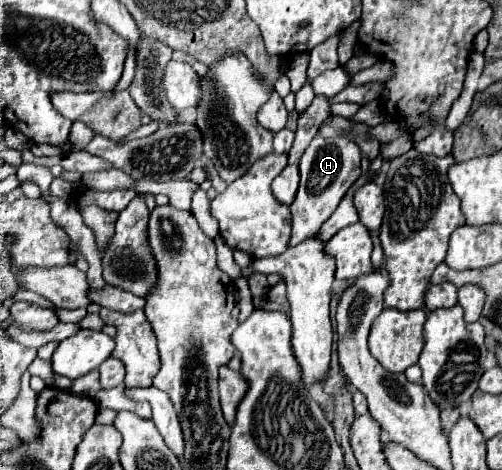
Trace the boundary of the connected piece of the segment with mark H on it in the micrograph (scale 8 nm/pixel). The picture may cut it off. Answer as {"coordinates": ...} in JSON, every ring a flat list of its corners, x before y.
{"coordinates":[[316,136,300,158,300,188,290,206,292,210,292,238,290,246,314,236,320,226,330,218,330,214,340,204,342,196,362,174,360,170,360,148,352,140,334,140]]}

